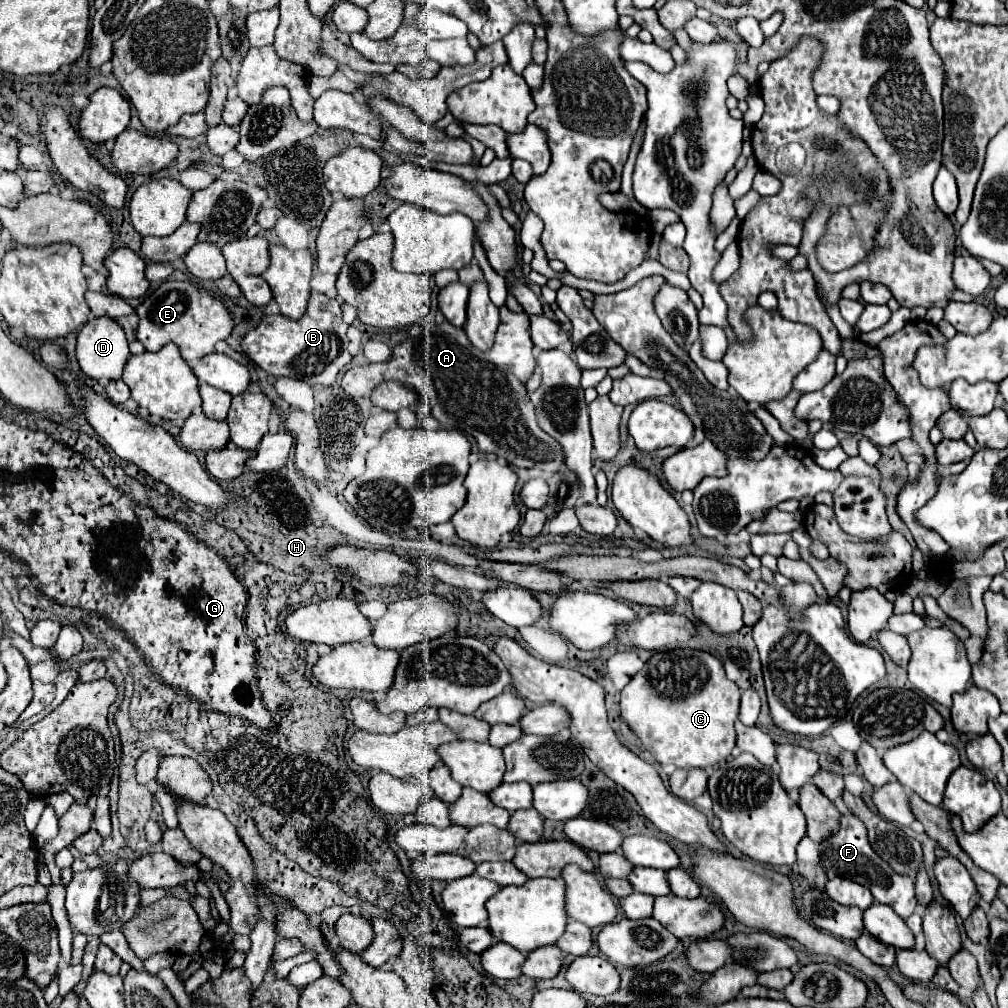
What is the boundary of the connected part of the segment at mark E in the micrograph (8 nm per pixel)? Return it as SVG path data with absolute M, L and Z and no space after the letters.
M189 281L161 283L135 311L139 315L139 327L135 331L137 341L141 341L147 351L159 351L165 343L171 341L179 347L181 357L187 363L209 355L215 343L227 339L233 329L233 319L229 317L225 305Z

